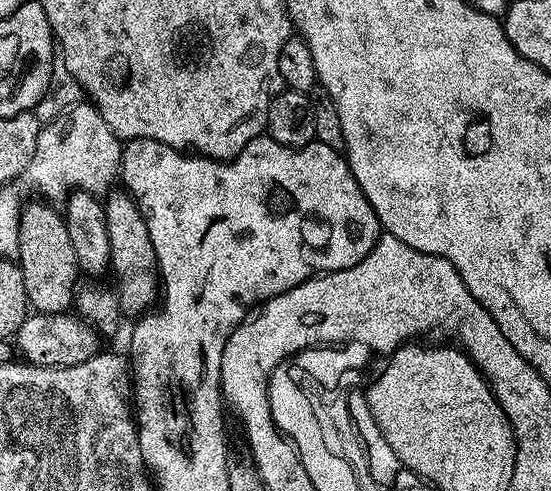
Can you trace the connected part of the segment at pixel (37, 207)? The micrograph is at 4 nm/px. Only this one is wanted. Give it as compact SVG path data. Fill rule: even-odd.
M35 198L22 207L17 245L17 261L23 272L27 298L30 307L40 314L66 313L74 305L79 284L77 276L81 274L65 219L51 206L54 205Z

